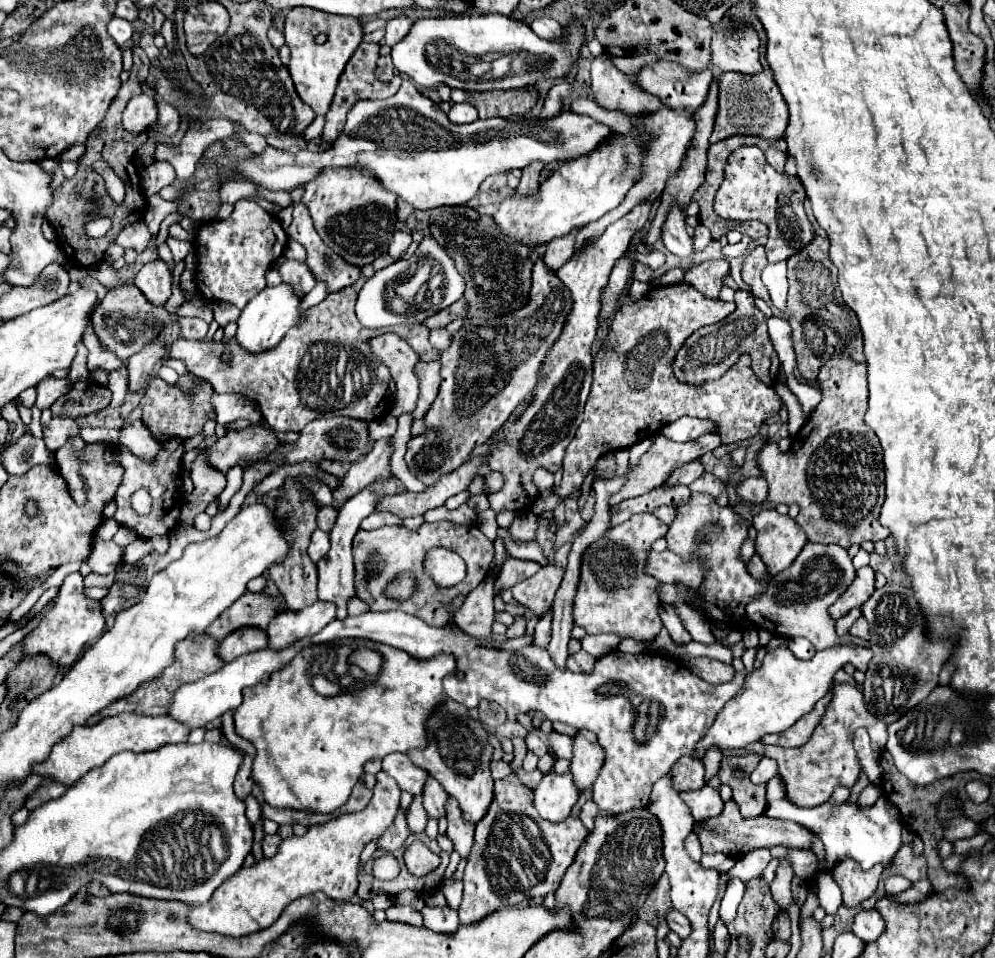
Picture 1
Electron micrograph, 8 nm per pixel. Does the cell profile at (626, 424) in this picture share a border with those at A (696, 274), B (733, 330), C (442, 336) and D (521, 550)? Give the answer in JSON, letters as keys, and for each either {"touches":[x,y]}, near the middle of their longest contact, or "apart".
{"A":{"touches":[699,290]},"B":{"touches":[727,370]},"C":"apart","D":"apart"}

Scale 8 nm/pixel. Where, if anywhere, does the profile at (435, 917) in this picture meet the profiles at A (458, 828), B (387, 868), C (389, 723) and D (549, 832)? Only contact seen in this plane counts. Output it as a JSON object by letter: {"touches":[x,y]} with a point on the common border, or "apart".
{"A":"apart","B":"apart","C":"apart","D":{"touches":[458,917]}}

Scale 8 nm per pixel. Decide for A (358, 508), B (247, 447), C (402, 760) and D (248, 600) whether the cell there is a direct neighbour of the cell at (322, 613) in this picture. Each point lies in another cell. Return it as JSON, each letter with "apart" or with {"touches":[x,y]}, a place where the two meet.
{"A":{"touches":[330,602]},"B":"apart","C":"apart","D":{"touches":[272,619]}}

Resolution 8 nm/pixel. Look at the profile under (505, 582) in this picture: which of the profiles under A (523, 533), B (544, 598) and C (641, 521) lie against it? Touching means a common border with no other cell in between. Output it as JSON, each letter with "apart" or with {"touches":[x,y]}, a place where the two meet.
{"A":"apart","B":{"touches":[526,578]},"C":"apart"}

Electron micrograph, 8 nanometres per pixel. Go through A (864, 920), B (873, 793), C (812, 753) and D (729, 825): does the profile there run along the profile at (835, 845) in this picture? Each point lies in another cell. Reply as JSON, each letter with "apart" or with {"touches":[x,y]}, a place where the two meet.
{"A":"apart","B":{"touches":[870,805]},"C":{"touches":[804,807]},"D":{"touches":[790,820]}}

